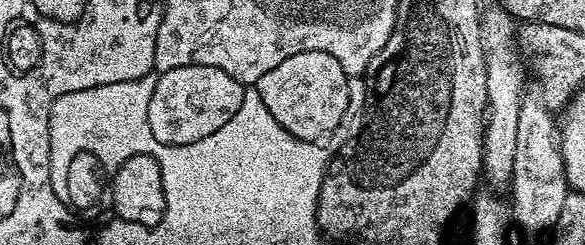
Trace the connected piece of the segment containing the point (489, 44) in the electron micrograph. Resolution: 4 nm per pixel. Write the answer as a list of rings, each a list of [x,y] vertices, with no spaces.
[[[502,16],[488,20],[485,19],[482,24],[482,39],[484,41],[484,57],[486,58],[486,88],[488,94],[488,111],[486,113],[486,125],[484,129],[484,164],[483,171],[496,184],[507,185],[512,179],[514,170],[514,153],[517,152],[518,139],[518,110],[520,109],[521,100],[525,99],[524,92],[524,70],[520,66],[521,55],[518,53],[515,43],[507,40],[513,39],[513,32],[509,31],[511,21]]]

